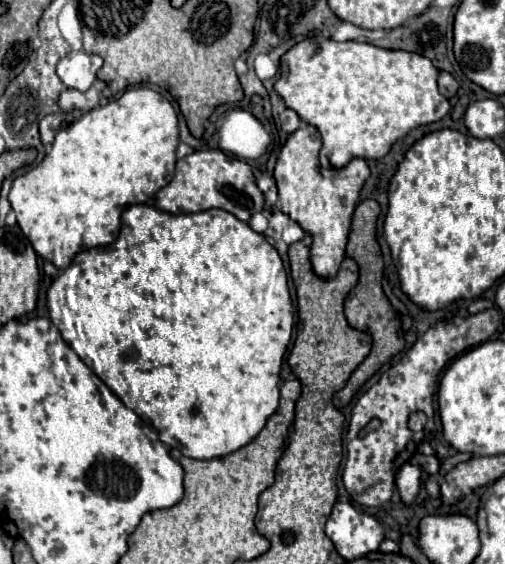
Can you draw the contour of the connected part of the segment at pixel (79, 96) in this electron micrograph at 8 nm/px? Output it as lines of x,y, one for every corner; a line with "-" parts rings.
66,89
62,95
60,95
60,101
58,101
60,109
62,111
74,111
74,109
82,109
82,111
88,111
92,109
92,101
88,101
86,93
82,91
76,91
76,89

